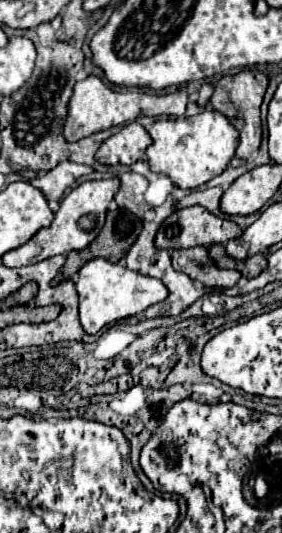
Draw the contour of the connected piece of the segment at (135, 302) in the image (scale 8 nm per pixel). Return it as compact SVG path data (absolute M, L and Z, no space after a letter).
M94 258L80 268L76 292L78 292L80 324L86 330L86 334L96 334L110 322L118 322L128 316L140 314L148 306L158 304L168 296L168 288L160 280L140 276L138 272L128 272L126 266L112 264L106 258Z

